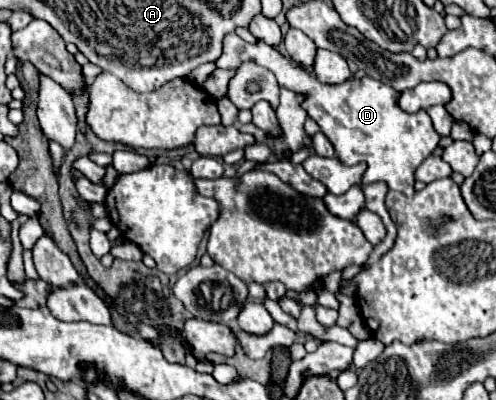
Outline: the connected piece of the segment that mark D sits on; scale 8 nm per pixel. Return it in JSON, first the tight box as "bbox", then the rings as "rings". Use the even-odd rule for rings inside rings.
{"bbox":[216,33,442,197],"rings":[[[236,33],[226,35],[224,51],[216,61],[216,67],[238,69],[238,65],[246,61],[254,61],[270,69],[276,75],[280,87],[286,87],[304,97],[302,107],[320,125],[320,131],[330,139],[336,149],[336,157],[344,165],[356,165],[360,161],[368,165],[368,171],[362,177],[364,185],[384,181],[390,189],[400,191],[406,197],[414,195],[414,171],[438,147],[442,139],[432,127],[426,111],[404,113],[398,107],[400,93],[372,77],[352,77],[340,85],[326,85],[310,75],[306,69],[302,69],[302,65],[296,65],[292,59],[286,59],[274,47],[266,45],[262,39],[258,39],[256,43],[248,43]]]}

